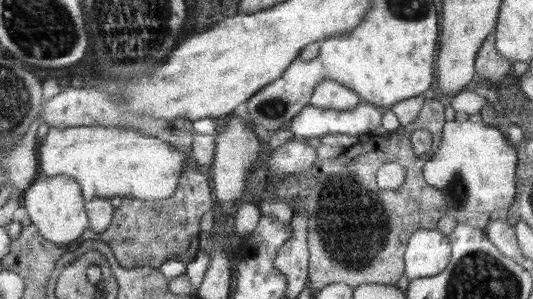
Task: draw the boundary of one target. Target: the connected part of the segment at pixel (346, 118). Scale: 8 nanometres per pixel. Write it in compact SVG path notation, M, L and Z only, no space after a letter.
M363 102L351 111L333 111L309 104L291 120L288 126L300 140L320 138L325 134L350 134L380 132L382 109Z

